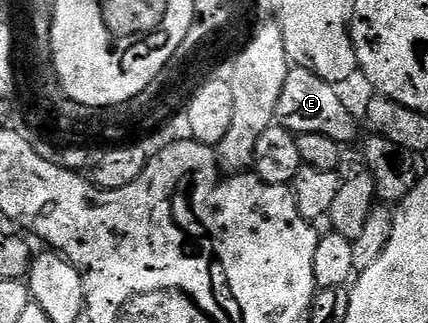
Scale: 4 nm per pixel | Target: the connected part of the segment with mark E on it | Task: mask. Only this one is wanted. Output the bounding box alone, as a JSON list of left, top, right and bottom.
[276,66,357,145]

